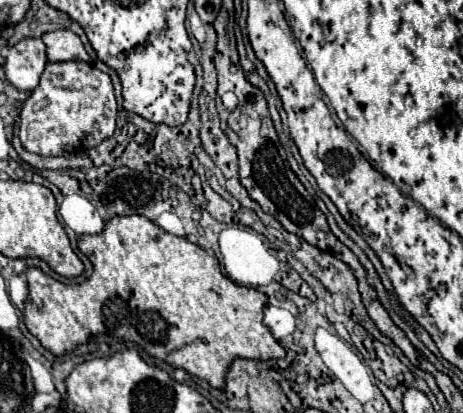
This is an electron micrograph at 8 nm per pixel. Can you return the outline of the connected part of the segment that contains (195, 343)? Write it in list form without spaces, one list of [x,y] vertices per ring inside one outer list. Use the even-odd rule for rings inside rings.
[[[113,216],[105,222],[101,234],[79,236],[79,248],[89,254],[93,274],[77,286],[45,286],[45,272],[39,268],[27,268],[29,298],[25,302],[23,318],[27,330],[41,342],[43,348],[57,356],[73,350],[89,340],[89,336],[105,334],[111,342],[135,342],[153,358],[171,364],[173,368],[185,368],[189,374],[207,380],[213,388],[223,388],[225,372],[235,358],[273,360],[283,358],[285,350],[271,336],[263,324],[263,306],[267,296],[255,288],[239,286],[221,274],[215,256],[209,256],[199,246],[191,244],[183,236],[169,234],[145,216]]]

